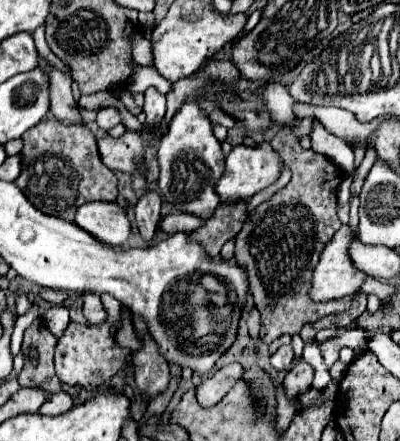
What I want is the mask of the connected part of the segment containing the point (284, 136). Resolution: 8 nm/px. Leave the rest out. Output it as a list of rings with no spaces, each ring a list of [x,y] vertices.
[[[290,126],[280,128],[270,144],[280,152],[284,164],[292,172],[292,180],[278,190],[270,200],[252,210],[236,236],[236,262],[248,268],[250,294],[262,316],[260,338],[272,344],[282,334],[298,334],[306,322],[316,322],[328,314],[348,310],[360,292],[330,302],[314,302],[310,298],[312,272],[324,246],[342,226],[336,214],[338,186],[344,180],[344,170],[326,154],[300,146]]]

